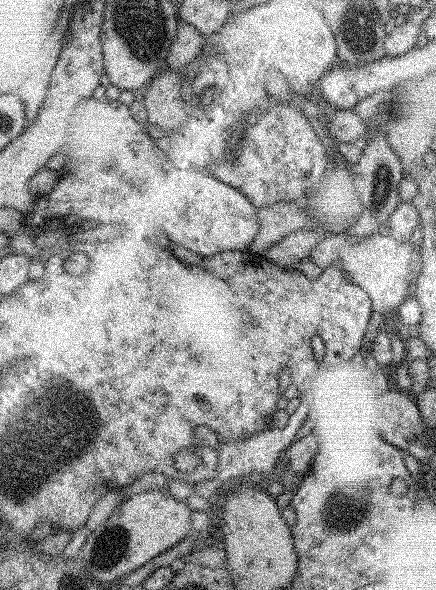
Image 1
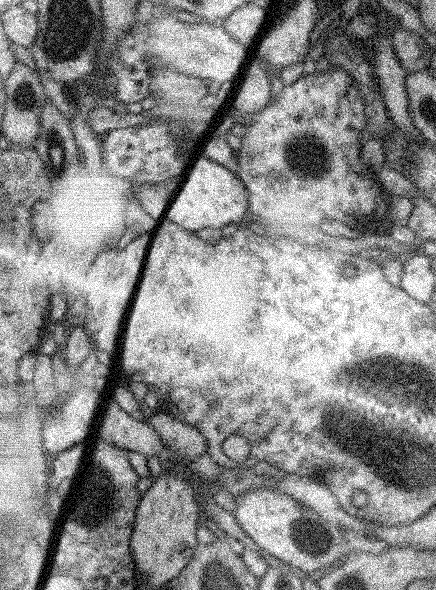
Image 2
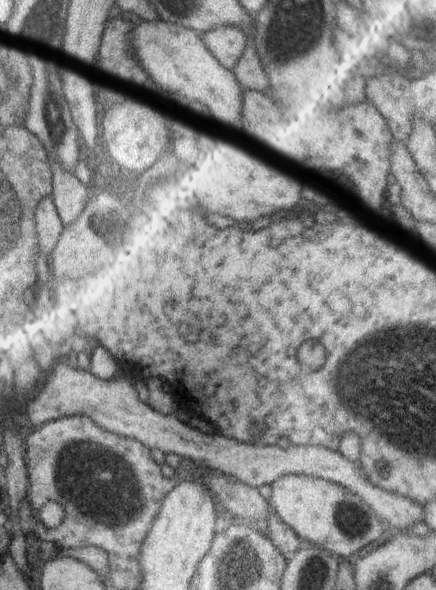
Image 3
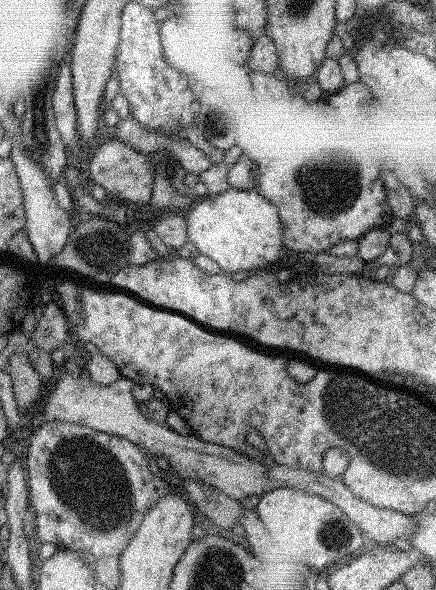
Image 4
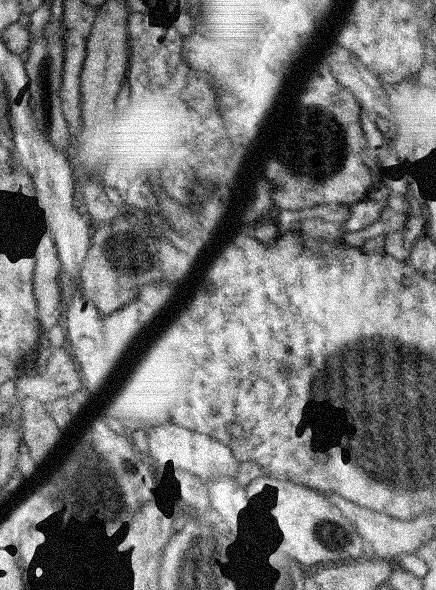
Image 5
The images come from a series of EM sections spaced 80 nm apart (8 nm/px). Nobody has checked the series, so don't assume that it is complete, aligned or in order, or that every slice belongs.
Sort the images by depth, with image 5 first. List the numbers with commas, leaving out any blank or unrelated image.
5, 4, 3, 2, 1

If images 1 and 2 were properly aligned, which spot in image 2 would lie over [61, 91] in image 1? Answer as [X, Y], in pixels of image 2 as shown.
[360, 69]

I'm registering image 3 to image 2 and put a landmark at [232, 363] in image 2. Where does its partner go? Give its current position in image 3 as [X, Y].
[242, 346]

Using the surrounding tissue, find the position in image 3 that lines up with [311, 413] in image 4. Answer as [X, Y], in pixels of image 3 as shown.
[323, 396]

